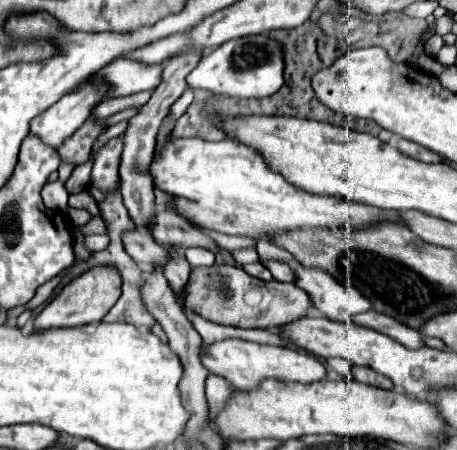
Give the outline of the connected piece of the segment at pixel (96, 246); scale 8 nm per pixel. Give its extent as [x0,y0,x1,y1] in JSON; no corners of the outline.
[86,234,110,252]

